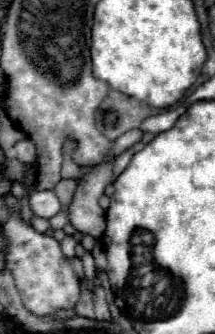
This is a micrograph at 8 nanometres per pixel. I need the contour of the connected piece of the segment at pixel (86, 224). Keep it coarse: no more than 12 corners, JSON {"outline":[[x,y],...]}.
{"outline":[[112,163],[82,177],[68,207],[80,233],[100,239],[106,215],[98,199],[112,181]]}

